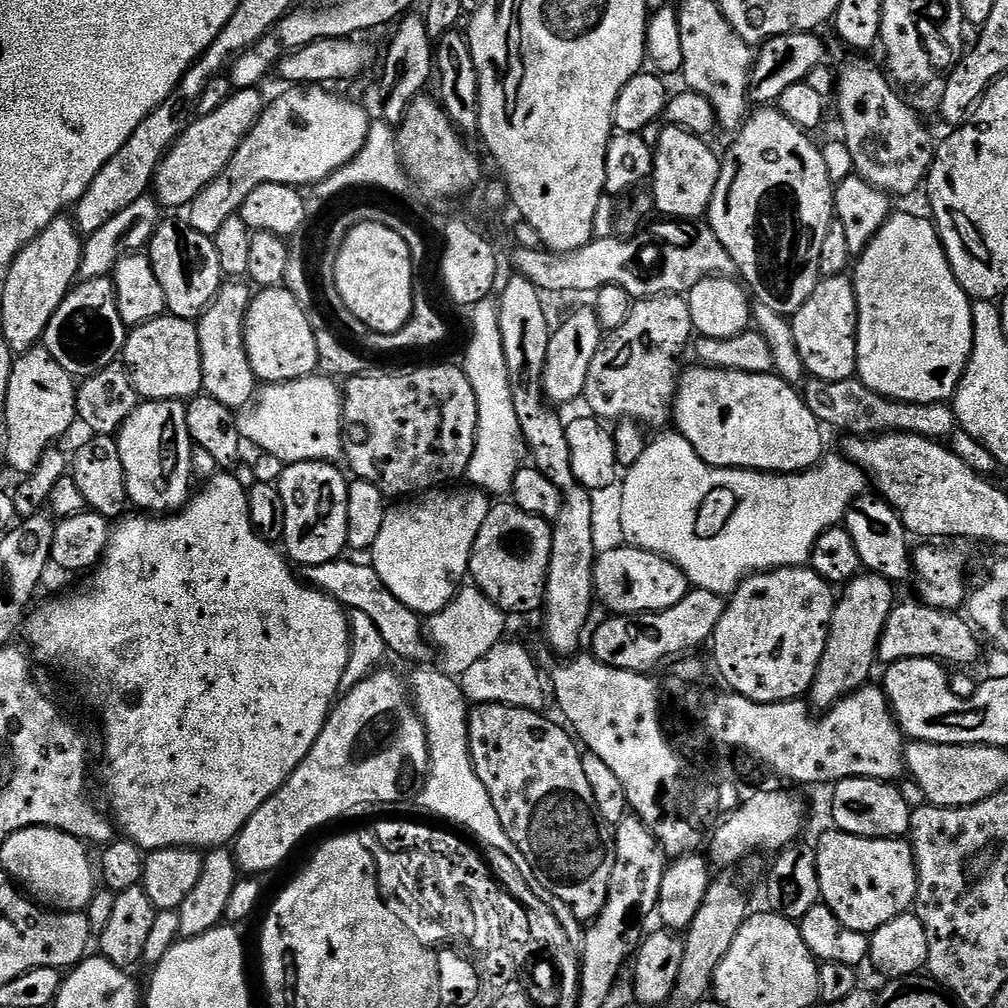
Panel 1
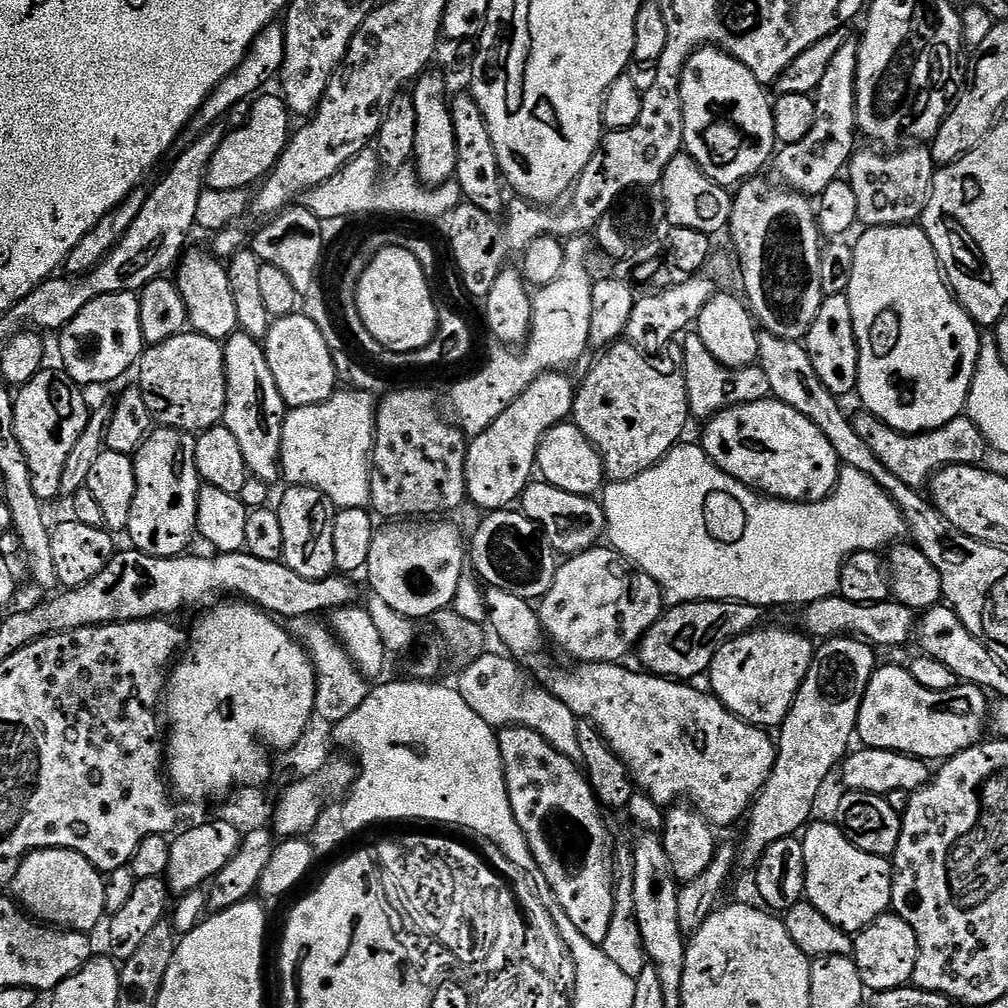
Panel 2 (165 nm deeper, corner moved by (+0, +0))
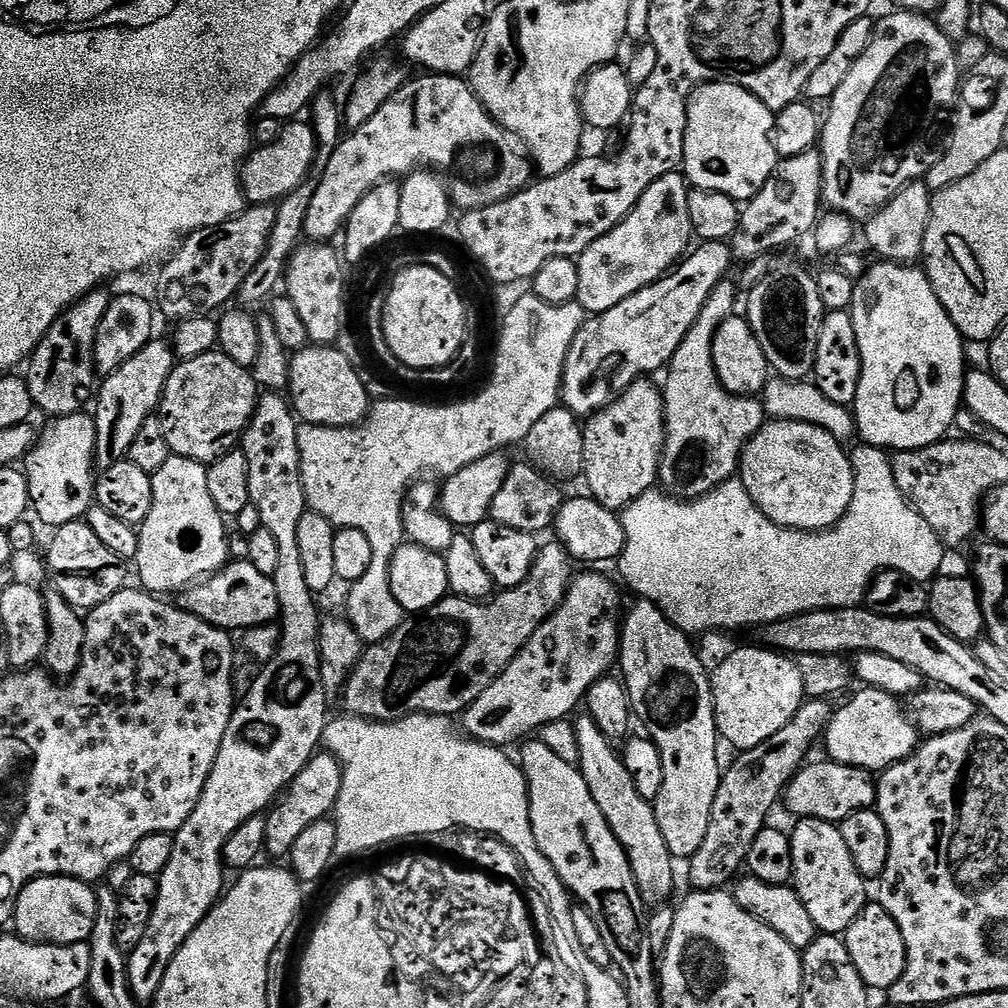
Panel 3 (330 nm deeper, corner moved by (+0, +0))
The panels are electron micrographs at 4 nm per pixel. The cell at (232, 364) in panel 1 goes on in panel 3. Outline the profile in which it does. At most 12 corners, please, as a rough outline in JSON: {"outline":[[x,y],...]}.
{"outline":[[257,399],[248,502],[278,545],[280,645],[232,709],[128,985],[151,1005],[225,891],[223,850],[316,755],[322,609],[297,417]]}

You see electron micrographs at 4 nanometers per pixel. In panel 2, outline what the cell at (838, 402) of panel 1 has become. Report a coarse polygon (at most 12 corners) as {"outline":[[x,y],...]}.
{"outline":[[869,412],[851,421],[894,478],[917,490],[989,451],[964,414],[941,428],[894,430]]}

